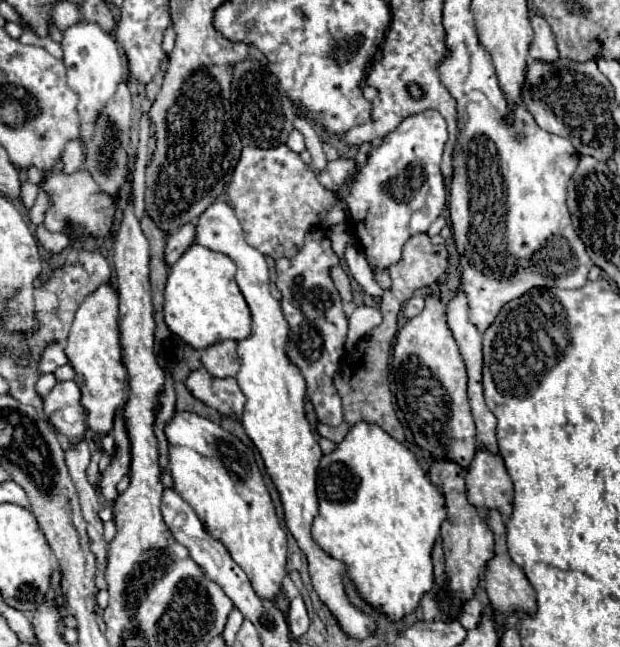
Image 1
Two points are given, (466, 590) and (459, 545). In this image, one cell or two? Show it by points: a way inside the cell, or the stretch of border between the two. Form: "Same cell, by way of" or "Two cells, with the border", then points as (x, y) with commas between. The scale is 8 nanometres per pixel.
Same cell, by way of (465, 567)

